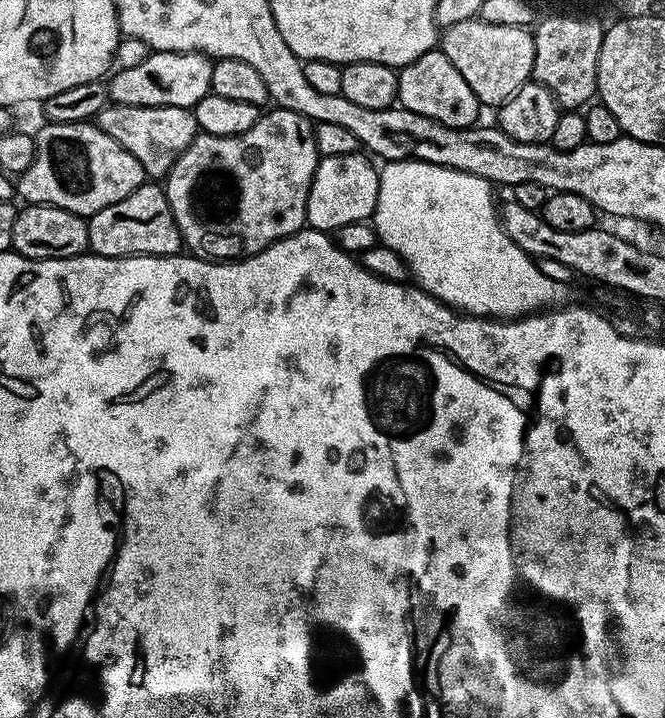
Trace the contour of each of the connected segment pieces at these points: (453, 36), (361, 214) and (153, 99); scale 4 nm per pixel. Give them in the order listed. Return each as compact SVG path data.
M479 18L458 22L458 26L443 29L438 40L439 51L454 62L454 70L466 78L466 86L474 90L481 105L499 106L532 80L536 57L536 38L528 28L496 26Z
M360 152L319 157L306 202L307 227L332 234L350 222L368 220L371 217L376 211L380 185L377 165L374 166L371 162L373 163L367 155Z
M152 52L145 55L138 66L113 71L112 80L107 81L108 95L111 103L122 106L178 106L192 110L195 109L198 101L212 90L210 82L212 66L213 61L202 52Z

